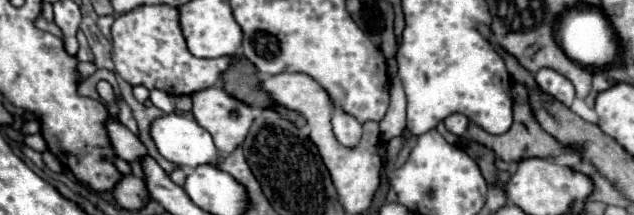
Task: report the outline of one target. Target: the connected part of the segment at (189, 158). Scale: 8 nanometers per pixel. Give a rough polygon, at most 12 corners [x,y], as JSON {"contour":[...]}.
{"contour":[[167,114],[151,126],[177,166],[217,164],[219,150],[195,118]]}

